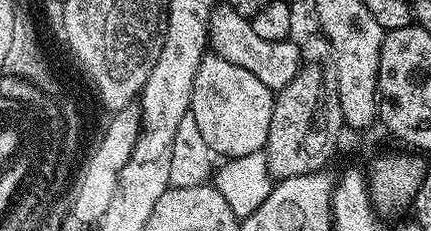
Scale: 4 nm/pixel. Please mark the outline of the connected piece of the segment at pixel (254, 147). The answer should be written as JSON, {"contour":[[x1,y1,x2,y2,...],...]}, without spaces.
{"contour":[[210,52,202,59,196,72,190,113,196,116,196,124,208,148,227,160,248,156,265,147,275,97,275,91,260,84,260,80,256,80,248,68,240,68,240,64,232,64]]}

